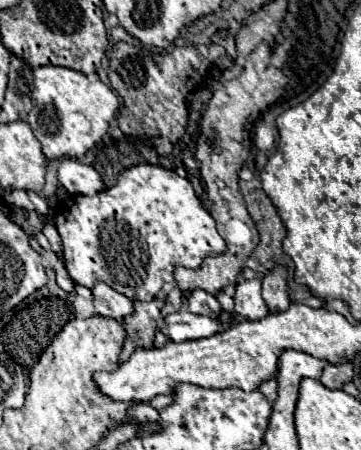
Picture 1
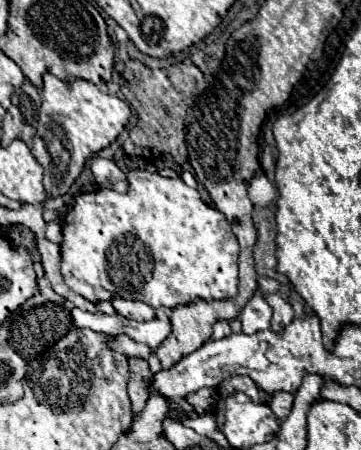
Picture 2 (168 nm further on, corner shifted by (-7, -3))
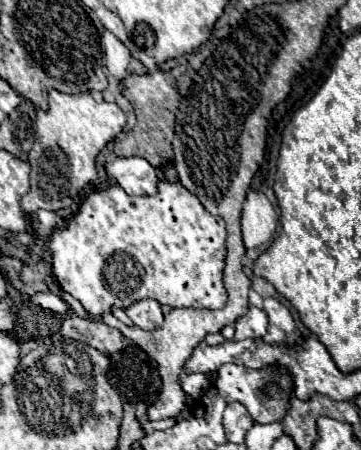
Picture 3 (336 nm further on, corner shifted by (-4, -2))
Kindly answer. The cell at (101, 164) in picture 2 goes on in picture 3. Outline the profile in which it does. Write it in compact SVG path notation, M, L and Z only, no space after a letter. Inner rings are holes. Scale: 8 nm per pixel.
M115 158L105 170L117 184L135 196L157 192L157 170L145 158Z

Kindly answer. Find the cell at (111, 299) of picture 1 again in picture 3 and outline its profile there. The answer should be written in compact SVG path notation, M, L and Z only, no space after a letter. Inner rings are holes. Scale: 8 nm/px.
M139 300L131 304L129 308L125 308L125 314L133 320L135 326L143 330L153 330L163 324L161 304L157 304L155 300Z

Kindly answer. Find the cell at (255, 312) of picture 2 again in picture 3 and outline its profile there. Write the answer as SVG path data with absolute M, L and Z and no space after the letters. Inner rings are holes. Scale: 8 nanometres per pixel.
M249 306L247 314L243 314L235 322L235 340L263 338L265 332L267 332L267 314L257 306Z

